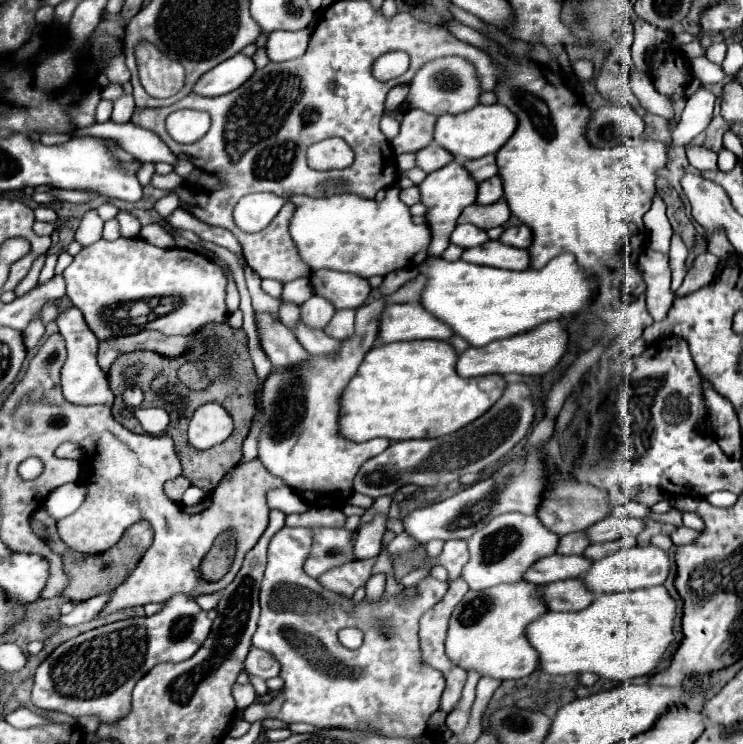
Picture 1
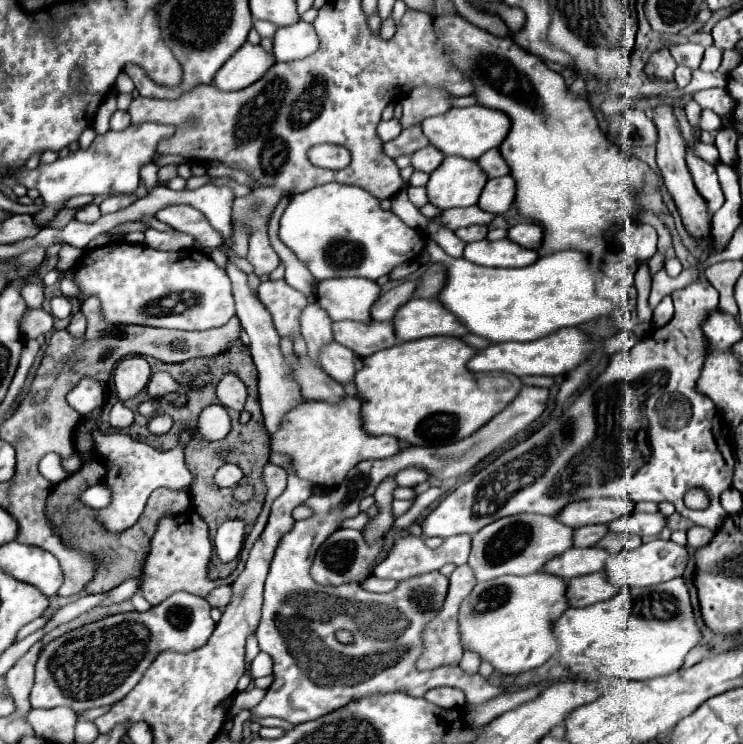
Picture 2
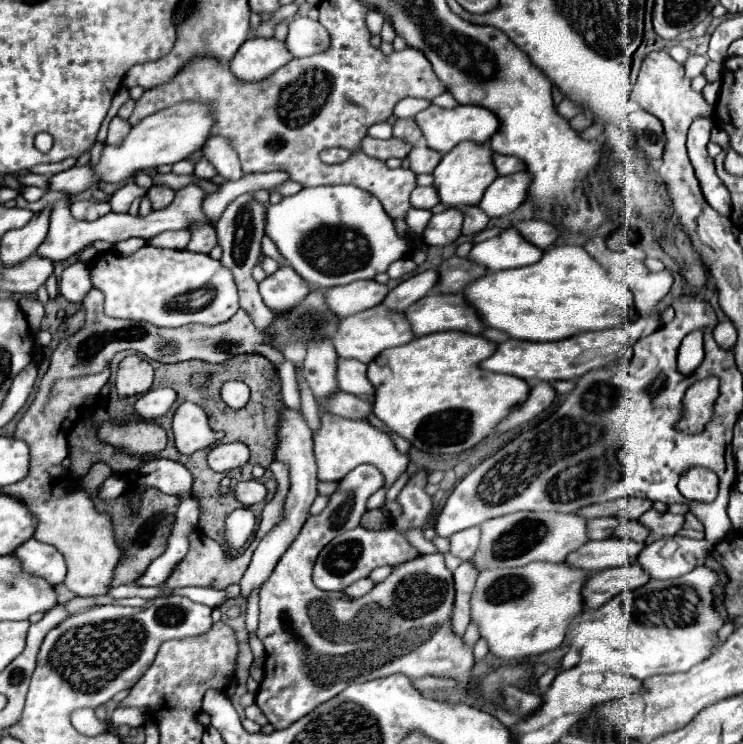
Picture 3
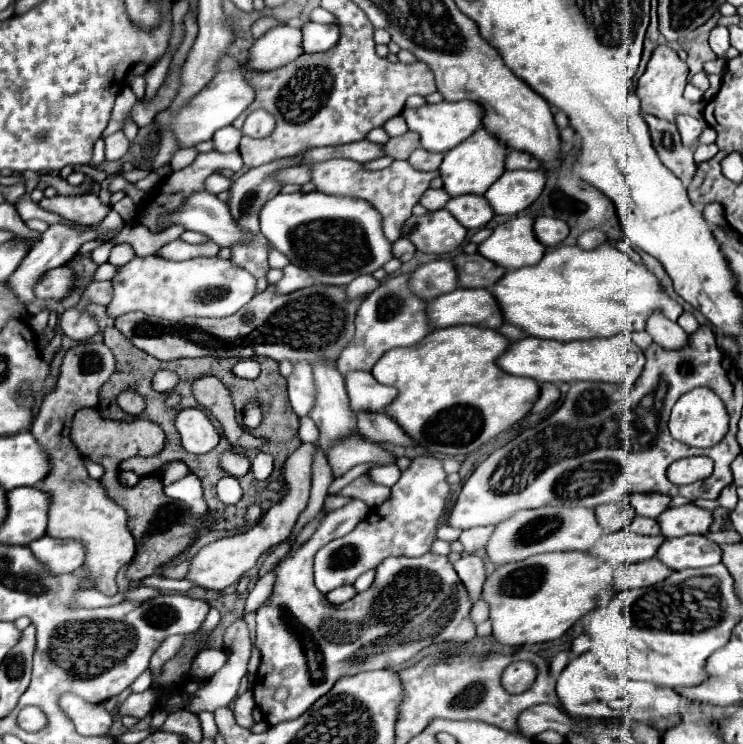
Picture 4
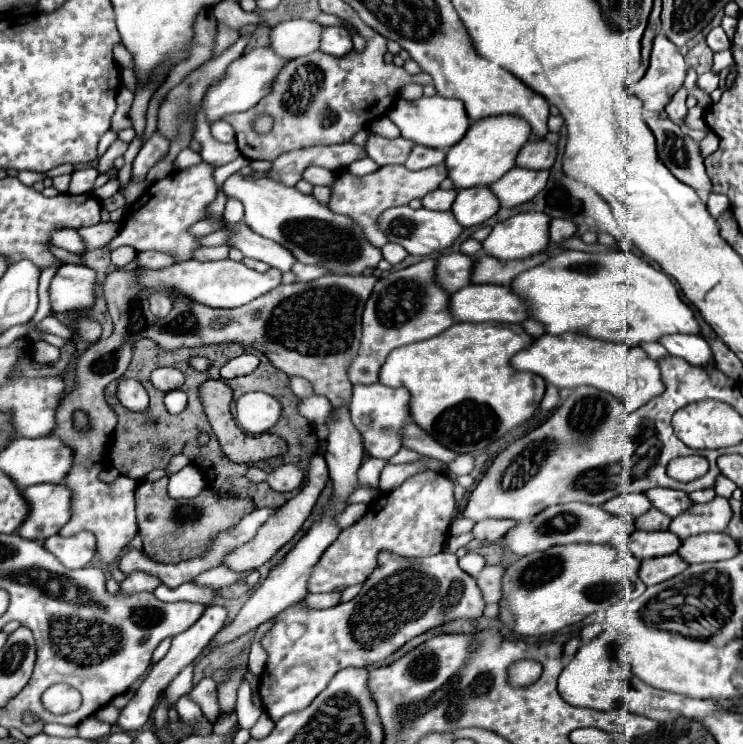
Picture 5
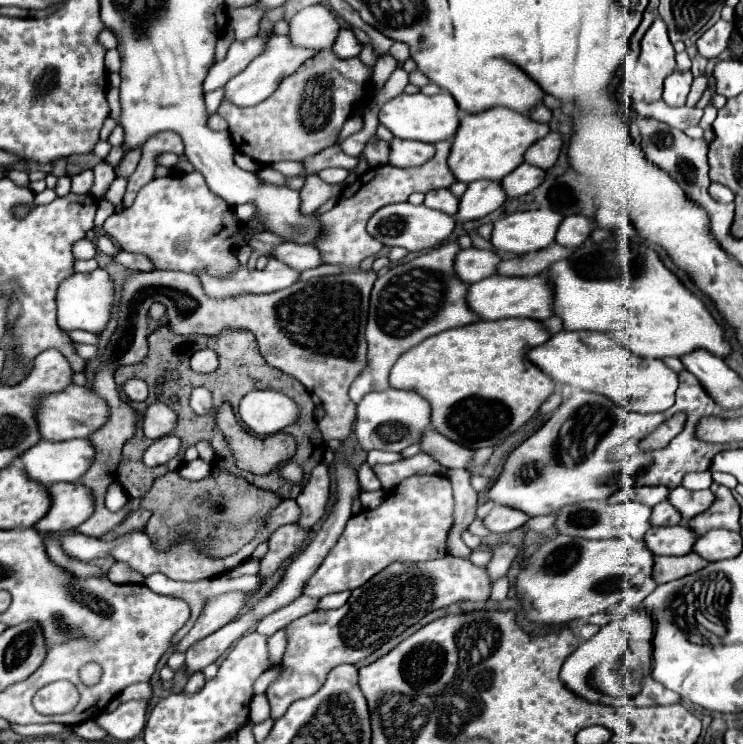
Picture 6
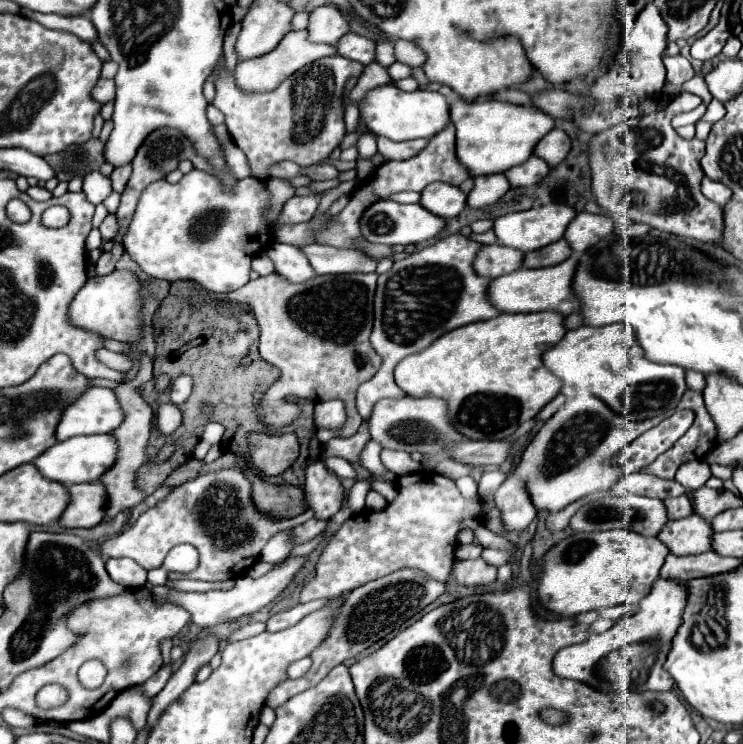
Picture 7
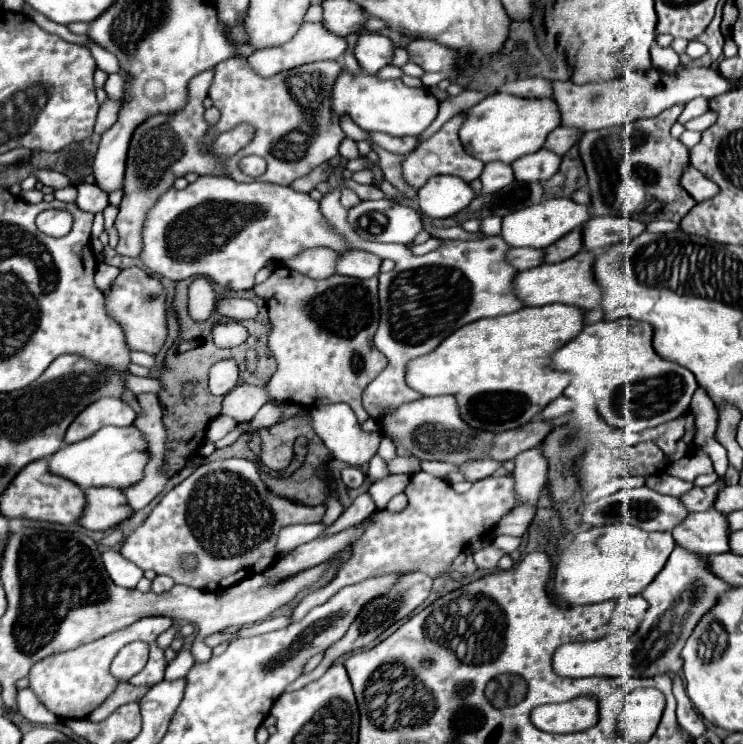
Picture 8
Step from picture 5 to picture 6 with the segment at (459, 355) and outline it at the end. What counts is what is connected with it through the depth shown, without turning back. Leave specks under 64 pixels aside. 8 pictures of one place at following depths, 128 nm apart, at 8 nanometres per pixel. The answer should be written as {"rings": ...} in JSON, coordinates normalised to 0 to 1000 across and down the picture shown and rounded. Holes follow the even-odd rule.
{"rings":[[[700,427],[700,430],[662,430],[662,433],[646,430],[646,433],[635,433],[635,435],[630,435],[630,438],[608,441],[608,444],[595,446],[595,449],[587,449],[587,452],[581,452],[581,454],[573,454],[573,457],[565,460],[563,465],[557,465],[557,468],[552,468],[549,473],[544,473],[544,476],[533,484],[533,489],[528,492],[528,497],[525,497],[525,519],[528,519],[528,522],[538,522],[538,524],[557,524],[557,527],[563,527],[571,538],[576,538],[576,543],[579,543],[579,548],[581,548],[581,575],[584,575],[587,581],[603,586],[606,591],[614,591],[614,597],[624,597],[627,602],[635,602],[635,605],[651,602],[651,599],[668,599],[673,591],[678,591],[681,586],[686,586],[689,581],[694,581],[703,570],[708,570],[708,567],[719,559],[719,554],[727,548],[727,543],[748,524],[748,516],[746,516],[727,495],[721,495],[716,487],[708,484],[708,473],[716,470],[716,468],[724,465],[724,462],[732,462],[738,454],[740,454],[740,449],[732,444],[732,438],[729,438],[724,430],[705,430],[705,427]]]}

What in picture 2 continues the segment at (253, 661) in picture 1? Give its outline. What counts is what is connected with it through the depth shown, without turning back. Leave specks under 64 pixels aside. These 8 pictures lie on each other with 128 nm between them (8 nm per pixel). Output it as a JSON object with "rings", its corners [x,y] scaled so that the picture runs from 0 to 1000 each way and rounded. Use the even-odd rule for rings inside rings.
{"rings":[[[350,876],[342,890],[339,890],[339,906],[342,911],[350,911],[350,909],[361,909],[366,906],[366,884],[355,876]]]}

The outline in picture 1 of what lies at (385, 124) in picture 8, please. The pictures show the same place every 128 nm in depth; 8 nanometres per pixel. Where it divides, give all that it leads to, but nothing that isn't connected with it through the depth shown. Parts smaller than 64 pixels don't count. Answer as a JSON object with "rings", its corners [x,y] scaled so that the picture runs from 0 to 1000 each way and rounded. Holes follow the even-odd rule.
{"rings":[[[643,140],[624,153],[592,156],[590,164],[587,164],[584,188],[592,196],[598,196],[606,207],[622,210],[627,215],[638,215],[638,212],[649,212],[649,210],[657,210],[657,207],[668,207],[681,194],[681,188],[692,180],[694,169],[697,169],[697,161],[684,145],[678,145],[673,140],[665,140],[665,142]]]}

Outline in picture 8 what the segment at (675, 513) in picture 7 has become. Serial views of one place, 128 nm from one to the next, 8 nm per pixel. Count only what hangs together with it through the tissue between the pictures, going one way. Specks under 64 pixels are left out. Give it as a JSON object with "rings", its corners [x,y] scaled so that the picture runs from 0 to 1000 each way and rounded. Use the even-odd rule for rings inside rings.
{"rings":[[[972,645],[966,651],[961,651],[961,653],[953,653],[953,656],[934,653],[926,664],[921,664],[915,669],[915,675],[926,683],[926,688],[948,688],[948,685],[953,685],[958,680],[958,675],[961,675],[961,669],[964,669],[964,664],[969,659],[969,651],[972,651]]]}

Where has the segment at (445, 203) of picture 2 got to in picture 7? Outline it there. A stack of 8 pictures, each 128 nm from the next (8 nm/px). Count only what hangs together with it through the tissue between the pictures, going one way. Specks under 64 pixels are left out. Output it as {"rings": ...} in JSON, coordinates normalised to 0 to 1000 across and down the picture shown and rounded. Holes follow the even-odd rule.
{"rings":[[[611,132],[606,140],[606,161],[614,169],[614,212],[630,226],[633,237],[676,234],[694,220],[705,220],[716,210],[719,196],[746,172],[743,156],[724,145],[692,142],[673,134],[627,137]]]}

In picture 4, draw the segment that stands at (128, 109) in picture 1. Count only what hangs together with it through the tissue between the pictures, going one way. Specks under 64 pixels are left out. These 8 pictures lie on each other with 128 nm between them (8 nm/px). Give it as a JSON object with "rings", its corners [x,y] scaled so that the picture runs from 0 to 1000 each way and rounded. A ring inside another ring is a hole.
{"rings":[[[164,175],[148,180],[145,185],[140,185],[140,191],[143,191],[143,215],[162,215],[170,207],[175,194]]]}

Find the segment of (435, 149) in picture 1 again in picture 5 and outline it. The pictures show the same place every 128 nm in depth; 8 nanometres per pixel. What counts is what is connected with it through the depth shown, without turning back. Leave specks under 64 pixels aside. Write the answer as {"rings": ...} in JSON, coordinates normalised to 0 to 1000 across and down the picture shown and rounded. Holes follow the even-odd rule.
{"rings":[[[557,196],[552,210],[549,210],[549,215],[544,218],[544,223],[549,228],[571,228],[571,226],[579,226],[579,223],[598,220],[598,212],[600,212],[600,202]]]}

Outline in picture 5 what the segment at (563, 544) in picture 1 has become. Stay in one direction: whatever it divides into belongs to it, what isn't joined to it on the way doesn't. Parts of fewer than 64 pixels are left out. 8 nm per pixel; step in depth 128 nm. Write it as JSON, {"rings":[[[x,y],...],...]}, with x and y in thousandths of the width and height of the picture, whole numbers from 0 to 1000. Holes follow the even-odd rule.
{"rings":[[[837,664],[837,667],[829,667],[824,672],[818,672],[813,680],[810,680],[816,688],[824,688],[826,694],[864,694],[867,688],[872,688],[878,683],[878,677],[872,675],[872,669],[867,664]]]}

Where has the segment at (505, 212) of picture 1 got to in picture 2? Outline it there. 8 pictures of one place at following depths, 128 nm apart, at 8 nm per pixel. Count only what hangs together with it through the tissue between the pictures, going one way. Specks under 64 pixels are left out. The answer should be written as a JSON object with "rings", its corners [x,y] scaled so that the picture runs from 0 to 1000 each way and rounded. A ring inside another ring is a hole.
{"rings":[[[630,277],[630,280],[606,280],[600,285],[595,285],[595,304],[606,306],[606,309],[616,309],[624,304],[635,304],[635,301],[649,301],[657,304],[668,290],[657,288],[651,282],[646,282],[643,277]]]}

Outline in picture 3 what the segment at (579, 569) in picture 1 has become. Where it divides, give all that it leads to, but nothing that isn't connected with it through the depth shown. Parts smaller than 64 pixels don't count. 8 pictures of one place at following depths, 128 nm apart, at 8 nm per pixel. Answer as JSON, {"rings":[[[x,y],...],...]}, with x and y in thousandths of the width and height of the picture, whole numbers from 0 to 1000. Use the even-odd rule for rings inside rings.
{"rings":[[[816,723],[808,728],[789,728],[781,734],[775,742],[762,747],[762,758],[770,763],[781,766],[816,766],[826,761],[840,761],[840,758],[853,758],[856,747],[867,731],[856,731],[848,726],[832,726],[832,723]]]}

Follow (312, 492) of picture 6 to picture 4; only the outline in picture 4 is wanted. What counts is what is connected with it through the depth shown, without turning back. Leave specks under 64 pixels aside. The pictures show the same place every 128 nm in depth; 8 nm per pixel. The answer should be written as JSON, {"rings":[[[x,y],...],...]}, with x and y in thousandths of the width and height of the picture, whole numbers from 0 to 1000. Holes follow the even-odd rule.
{"rings":[[[406,597],[398,608],[393,608],[393,613],[388,613],[388,621],[382,621],[382,629],[380,629],[380,642],[385,651],[385,664],[380,667],[380,672],[366,677],[361,683],[361,688],[353,694],[353,699],[347,704],[342,704],[331,718],[296,723],[285,731],[277,731],[275,737],[269,737],[256,753],[256,766],[253,766],[250,780],[256,780],[258,785],[266,785],[266,788],[275,788],[275,790],[304,793],[307,788],[318,785],[345,758],[345,753],[353,745],[358,745],[363,737],[369,737],[371,731],[385,726],[390,720],[390,712],[398,704],[404,688],[415,677],[417,642],[420,642],[420,610],[423,610],[420,597]]]}

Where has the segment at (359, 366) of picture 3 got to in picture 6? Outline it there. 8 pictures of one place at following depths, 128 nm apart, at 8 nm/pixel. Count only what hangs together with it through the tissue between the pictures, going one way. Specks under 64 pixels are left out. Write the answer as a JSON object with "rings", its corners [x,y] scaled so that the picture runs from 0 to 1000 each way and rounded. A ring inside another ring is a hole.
{"rings":[[[522,522],[517,527],[498,527],[479,546],[476,583],[493,608],[498,605],[538,608],[546,599],[560,597],[576,573],[579,573],[579,546],[555,524]]]}

